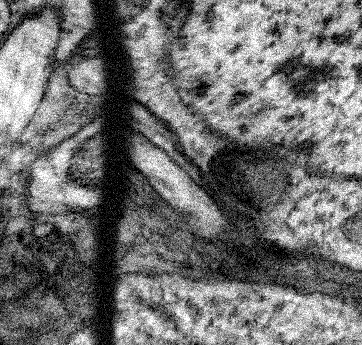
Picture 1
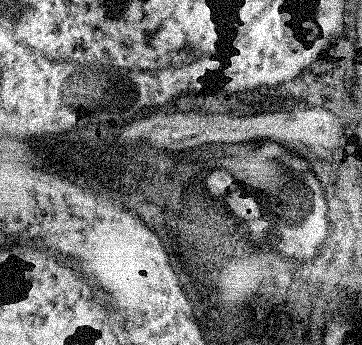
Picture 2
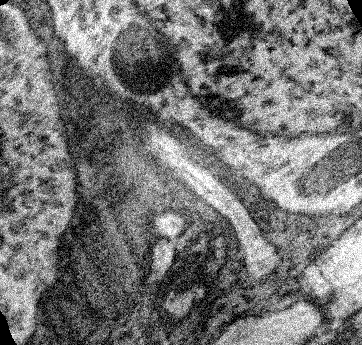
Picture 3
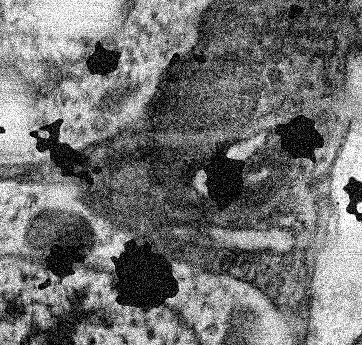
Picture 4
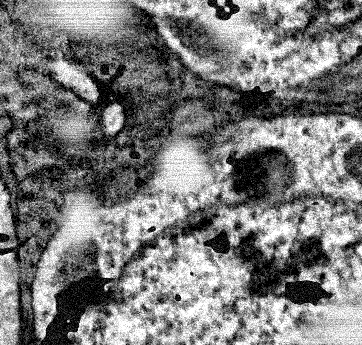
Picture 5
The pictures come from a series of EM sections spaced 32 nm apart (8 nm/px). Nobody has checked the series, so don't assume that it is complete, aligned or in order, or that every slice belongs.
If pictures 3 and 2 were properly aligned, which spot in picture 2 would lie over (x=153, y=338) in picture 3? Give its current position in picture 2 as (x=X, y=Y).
(x=305, y=267)

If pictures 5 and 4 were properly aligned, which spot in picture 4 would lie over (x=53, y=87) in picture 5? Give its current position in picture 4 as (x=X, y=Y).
(x=271, y=153)

